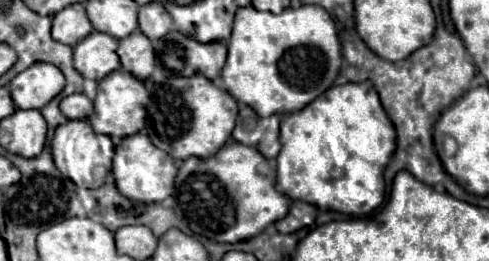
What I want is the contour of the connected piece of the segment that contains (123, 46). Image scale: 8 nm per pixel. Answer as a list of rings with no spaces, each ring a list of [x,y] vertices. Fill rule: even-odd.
[[[139,29],[137,33],[131,33],[129,37],[119,41],[117,55],[121,59],[123,69],[135,75],[137,79],[145,81],[151,77],[155,69],[155,51],[151,41]]]

